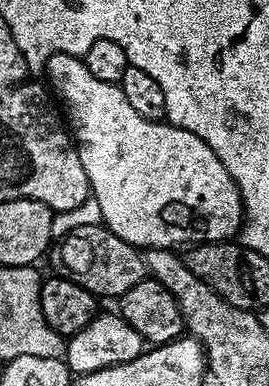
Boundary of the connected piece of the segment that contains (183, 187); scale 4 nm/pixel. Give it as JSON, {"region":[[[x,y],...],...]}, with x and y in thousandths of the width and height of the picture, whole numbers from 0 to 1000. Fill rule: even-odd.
{"region":[[[234,137],[193,142],[171,166],[164,199],[208,251],[216,238],[223,272],[230,259],[242,311],[335,464],[338,503],[372,526],[375,580],[413,593],[446,622],[528,650],[658,648],[662,635],[755,635],[766,624],[848,624],[888,611],[907,570],[900,508],[833,422],[803,412],[803,391],[788,391],[743,350],[714,350],[714,339],[684,339],[613,311],[535,306],[476,267],[442,218],[357,205],[357,194],[327,184],[309,150]]]}

